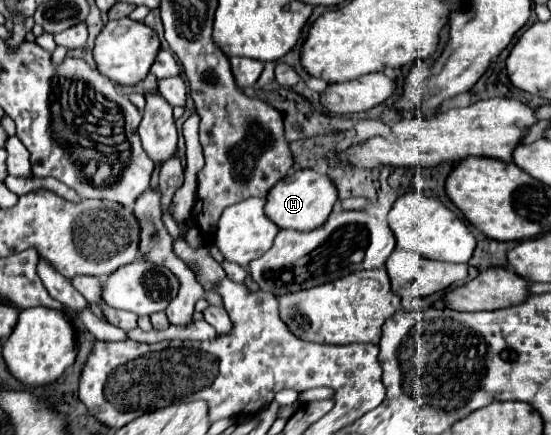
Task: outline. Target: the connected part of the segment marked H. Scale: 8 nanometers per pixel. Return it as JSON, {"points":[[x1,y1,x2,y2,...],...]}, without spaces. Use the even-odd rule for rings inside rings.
{"points":[[299,169,289,173,285,179,281,179,269,193,265,203,267,217,279,227,279,229,295,229,295,231,313,231,321,227,327,217,333,211,333,205,337,201,337,189,329,181,329,177,313,171,313,169]]}

